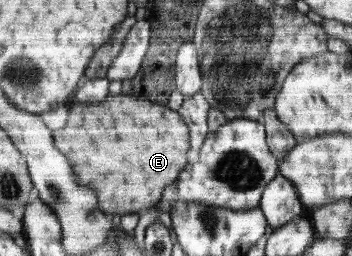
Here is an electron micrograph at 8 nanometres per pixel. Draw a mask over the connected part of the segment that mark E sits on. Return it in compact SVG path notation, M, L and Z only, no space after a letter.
M122 93L106 96L106 101L98 103L98 127L92 103L76 105L69 113L68 123L56 133L58 149L74 161L82 185L98 189L98 205L102 211L110 211L110 217L152 207L160 201L164 187L174 183L186 167L189 129L180 111L172 111L168 105Z

